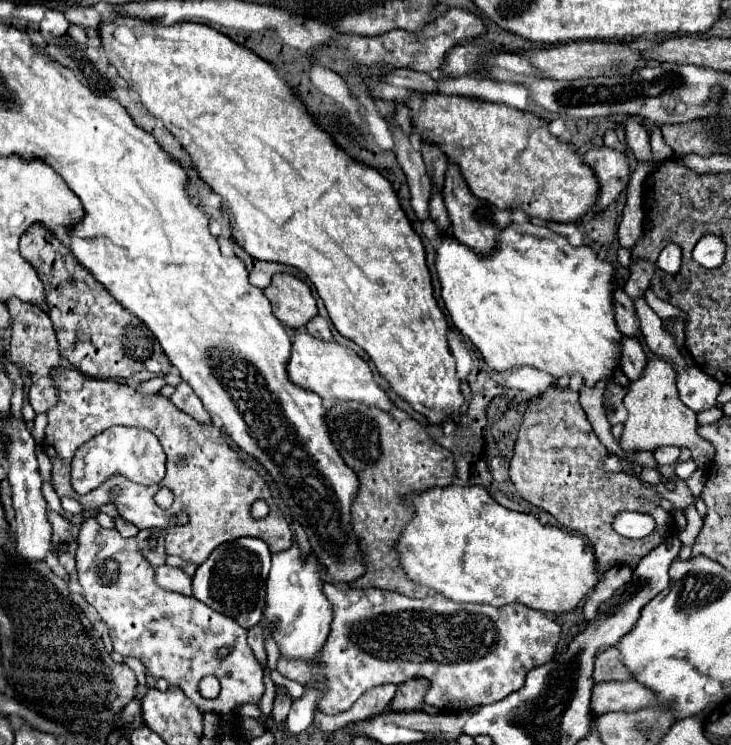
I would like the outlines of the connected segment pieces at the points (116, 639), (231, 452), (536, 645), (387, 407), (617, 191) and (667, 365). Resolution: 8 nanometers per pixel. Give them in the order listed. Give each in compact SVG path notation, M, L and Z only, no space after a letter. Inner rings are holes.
M85 519L77 537L77 571L79 583L83 587L83 597L91 603L101 619L109 627L109 635L113 639L113 649L119 655L131 655L143 661L149 673L155 679L165 679L169 685L177 685L185 691L185 695L203 711L213 711L221 717L221 721L231 721L231 711L239 703L253 703L259 705L265 685L263 685L263 669L255 659L251 647L247 645L247 629L241 629L233 619L209 609L205 603L197 601L195 597L185 597L181 593L163 591L157 587L153 573L155 569L141 557L135 539L123 539L121 533L115 529L99 527L95 519ZM227 647L229 653L219 659L219 649ZM205 675L215 675L221 683L221 693L217 699L205 699L199 693L199 681Z
M55 367L53 385L57 389L59 401L53 409L47 411L49 423L45 429L43 449L53 463L53 469L51 469L53 489L57 491L59 497L77 499L83 507L83 513L99 511L99 507L107 503L109 491L113 487L123 487L121 495L113 499L121 517L133 523L137 529L145 529L145 527L165 529L167 553L179 555L183 561L189 561L195 565L201 565L201 561L205 561L205 557L209 557L209 553L217 545L225 541L235 541L237 537L245 537L245 535L263 539L273 553L287 549L289 543L293 543L291 527L285 515L281 513L281 509L277 507L267 481L241 459L239 451L227 443L221 429L215 427L213 423L199 423L197 419L189 417L181 409L175 409L175 405L169 403L167 397L161 397L161 395L141 397L127 383L121 383L115 379L93 379L71 367ZM115 425L139 427L157 435L157 439L161 441L167 453L165 479L157 485L145 487L129 481L123 475L113 475L103 485L93 489L93 493L87 493L81 497L75 495L71 487L71 477L69 477L75 449L79 449L83 443L87 443L95 435ZM163 487L171 489L171 493L175 495L175 501L169 509L161 509L153 499L155 493ZM257 499L263 499L269 503L269 515L261 521L255 521L249 515L249 509ZM179 513L189 515L189 521L185 525L171 523L171 517L177 517Z
M325 583L325 597L331 601L333 605L333 613L335 613L335 621L331 625L331 633L329 633L329 641L325 643L325 649L323 649L323 657L319 657L319 667L311 667L309 663L303 663L303 661L297 661L297 659L285 659L281 657L279 659L279 665L277 665L277 671L301 685L315 685L319 683L321 687L327 687L325 691L325 697L321 697L321 703L319 703L319 711L321 713L327 713L327 715L337 715L337 713L343 713L347 711L367 689L371 687L377 687L377 685L383 685L383 683L403 683L411 677L427 677L431 681L431 689L429 693L425 695L425 703L427 705L433 705L441 711L465 711L465 709L471 709L471 707L479 707L479 705L489 705L489 703L495 703L495 701L501 701L503 697L507 697L509 693L517 691L523 687L525 683L525 675L535 669L535 667L541 667L545 663L549 663L553 659L553 653L555 653L555 647L557 647L557 641L559 641L559 633L561 633L561 627L551 619L547 617L545 613L541 611L533 611L525 605L505 605L505 607L493 607L493 605L485 605L485 603L455 603L455 601L449 601L447 597L443 597L441 593L433 593L425 599L409 599L405 595L397 595L393 591L381 591L381 589L353 589L353 587L337 587L337 585L331 585L331 583Z
M303 327L291 331L293 331L293 349L287 361L287 373L295 385L317 393L327 403L345 399L345 401L359 401L365 405L373 405L383 411L391 411L391 401L387 393L375 383L373 371L367 365L367 361L361 359L353 349L339 345L335 341L315 339Z
M595 147L583 155L585 163L595 171L599 183L601 183L601 195L595 209L603 209L611 201L615 201L629 183L629 157L627 153L613 149L613 147Z
M649 353L647 365L637 381L631 381L625 395L625 407L629 411L629 417L625 421L625 431L621 437L621 447L627 451L647 449L655 451L663 445L675 445L675 447L687 447L693 453L693 461L697 467L707 467L713 457L713 445L697 435L697 413L685 407L677 395L677 369L675 365L661 357Z

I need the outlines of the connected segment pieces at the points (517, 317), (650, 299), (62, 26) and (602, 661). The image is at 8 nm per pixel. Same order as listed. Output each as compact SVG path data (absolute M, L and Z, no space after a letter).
M511 223L509 227L505 227L497 239L495 239L495 247L489 253L477 253L471 247L459 243L453 235L449 233L439 233L437 237L437 249L435 249L435 267L437 267L437 275L441 281L441 297L445 301L445 307L449 311L449 317L453 321L453 325L479 349L479 353L483 355L485 363L495 369L495 371L509 371L513 367L521 367L521 365L531 365L537 367L541 371L551 373L555 379L561 375L571 375L571 373L579 373L585 383L589 387L593 387L599 379L607 379L611 377L611 371L615 365L619 365L619 339L621 339L621 331L615 325L613 319L613 307L611 307L611 291L613 291L613 275L615 269L601 261L595 251L587 245L581 247L573 247L567 237L551 231L549 227L543 225L533 225L533 223Z
M650 287L646 290L644 297L647 304L662 320L666 320L666 314L674 314L674 316L678 316L679 318L683 319L684 322L686 322L687 316L683 311L670 303L659 299Z
M47 11L45 19L39 25L39 31L45 39L55 39L55 37L65 35L67 27L69 27L69 21L65 19L61 11Z
M609 647L595 659L593 679L599 681L627 681L631 679L631 671L621 663L621 653L617 647Z

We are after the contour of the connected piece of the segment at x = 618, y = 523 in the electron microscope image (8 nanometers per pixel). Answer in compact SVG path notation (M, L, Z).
M619 513L613 521L613 529L629 539L639 539L655 529L655 521L645 513Z

